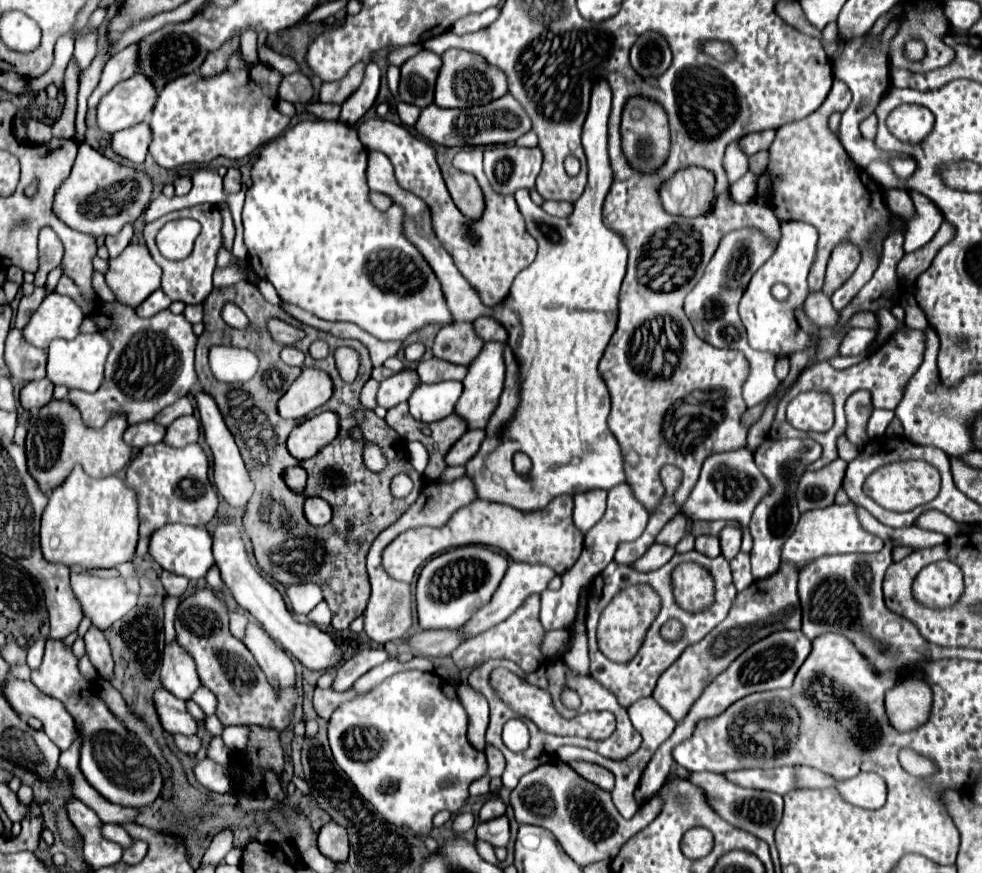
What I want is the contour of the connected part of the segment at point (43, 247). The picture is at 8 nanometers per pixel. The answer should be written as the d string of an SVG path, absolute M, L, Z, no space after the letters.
M44 227L40 231L38 249L40 249L40 271L36 273L34 287L44 287L48 271L58 267L58 263L60 263L60 259L64 255L64 249L62 249L60 239L54 235L54 231L50 227Z

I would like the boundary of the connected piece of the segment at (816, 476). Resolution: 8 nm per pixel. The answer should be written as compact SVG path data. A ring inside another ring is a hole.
M836 459L832 465L826 465L820 471L804 473L796 489L796 503L800 513L808 509L832 505L834 493L842 485L844 471L846 471L846 463L842 459Z

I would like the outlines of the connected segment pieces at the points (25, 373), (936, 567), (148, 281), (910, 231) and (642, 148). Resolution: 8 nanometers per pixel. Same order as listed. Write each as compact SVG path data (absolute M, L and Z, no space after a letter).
M12 329L6 339L6 355L8 369L16 381L34 381L46 377L46 361L48 353L30 345L20 331Z
M952 561L932 563L918 573L912 593L926 607L952 607L964 593L962 571Z
M132 243L116 259L108 261L106 283L116 293L118 301L138 307L162 283L162 271L152 259L146 245Z
M910 193L916 215L906 219L908 229L906 229L906 253L912 253L920 247L924 247L926 241L930 241L938 233L938 221L940 221L940 211L938 207L920 193Z
M632 97L622 115L622 149L628 157L628 161L636 169L650 173L660 163L664 163L664 159L668 155L668 147L670 147L670 131L668 131L668 119L666 119L664 109L654 101L648 101L642 97Z

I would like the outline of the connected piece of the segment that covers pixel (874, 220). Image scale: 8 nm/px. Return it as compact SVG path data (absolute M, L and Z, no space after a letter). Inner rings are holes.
M834 81L830 95L812 115L802 121L794 121L782 125L776 131L776 139L770 147L770 165L768 169L780 177L776 191L772 193L772 207L780 221L808 221L818 229L820 245L816 253L816 261L810 269L808 285L810 291L820 291L824 284L824 271L832 249L842 239L850 239L864 245L864 241L876 241L879 261L882 256L882 241L888 231L906 229L906 223L900 217L890 215L890 211L882 201L872 203L874 193L880 193L880 187L868 177L864 169L854 165L838 137L832 135L828 127L828 117L834 111L846 111L852 103L852 93L842 81Z

